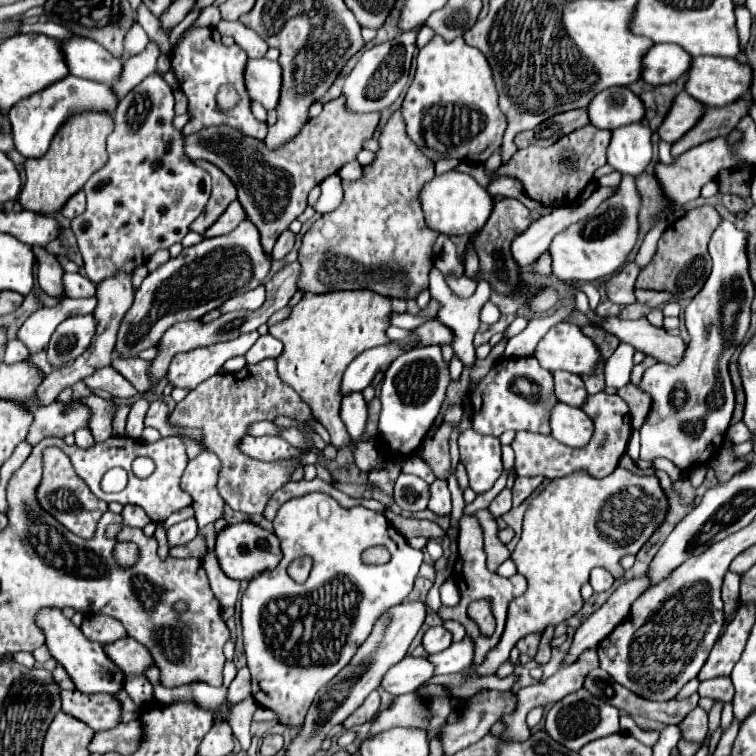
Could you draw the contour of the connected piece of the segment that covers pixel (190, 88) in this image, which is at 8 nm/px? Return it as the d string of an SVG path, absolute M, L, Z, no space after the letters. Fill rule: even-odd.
M189 27L185 31L183 39L179 41L179 45L171 53L171 67L175 71L181 91L187 95L187 101L189 101L187 111L191 113L191 121L183 127L185 135L197 133L209 125L231 125L249 137L265 139L267 123L261 123L253 117L251 107L249 107L251 99L249 99L245 85L243 85L245 63L247 63L247 53L239 45L225 47L221 43L221 35L215 27ZM223 85L231 85L239 95L237 105L227 111L221 111L217 105L217 93Z

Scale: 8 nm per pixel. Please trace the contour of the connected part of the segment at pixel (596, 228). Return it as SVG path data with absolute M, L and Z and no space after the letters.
M623 175L619 193L607 199L591 217L577 221L557 233L549 245L551 255L551 271L563 283L579 283L579 281L595 281L601 277L609 277L621 269L627 261L635 241L637 241L637 207L639 195L635 191L635 179Z

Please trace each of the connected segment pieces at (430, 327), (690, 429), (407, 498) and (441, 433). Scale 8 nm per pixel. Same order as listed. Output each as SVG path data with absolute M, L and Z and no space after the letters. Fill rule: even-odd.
M437 319L425 323L423 327L415 329L413 333L419 335L421 345L441 345L441 343L451 343L453 341L453 333L451 329L447 329L443 323L439 323Z
M721 221L709 241L709 255L713 261L711 275L695 299L685 307L685 325L689 325L691 341L697 341L697 345L687 347L679 365L653 365L639 383L653 399L651 411L641 427L641 459L645 461L665 457L685 471L695 463L707 463L721 447L735 407L729 363L747 343L751 301L755 297L749 275L747 239L747 231L737 229L729 221Z
M401 473L397 483L395 483L395 503L403 511L409 511L409 513L427 509L429 485L423 479L415 477L415 475Z
M441 423L435 431L431 441L423 441L421 445L421 459L431 467L435 479L449 479L451 473L451 457L449 457L449 435L451 425Z

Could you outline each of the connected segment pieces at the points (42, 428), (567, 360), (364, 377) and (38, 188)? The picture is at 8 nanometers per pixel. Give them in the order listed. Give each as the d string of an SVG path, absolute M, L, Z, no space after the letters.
M53 401L47 407L35 407L35 419L31 423L27 441L31 445L37 445L43 437L47 435L57 435L57 437L65 437L67 433L75 433L81 427L87 427L89 421L89 409L73 403L65 409L67 405Z
M569 321L557 323L537 343L533 353L539 365L547 371L569 371L575 375L591 373L601 359L595 343L581 333L581 329Z
M397 341L389 343L389 345L381 345L381 347L375 347L375 349L369 349L365 353L361 353L345 371L343 375L343 381L341 381L341 395L351 395L355 391L363 391L371 381L373 377L379 373L379 371L385 371L391 361L395 357L399 357L403 351L399 347Z
M101 111L77 113L67 123L63 123L63 127L57 129L47 153L39 159L25 161L27 179L19 197L21 207L35 213L59 211L67 203L67 199L81 191L87 179L107 161L105 139L113 131L113 125L113 117Z

